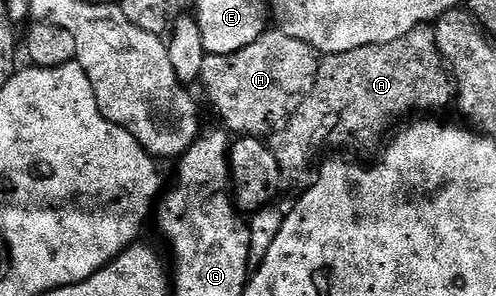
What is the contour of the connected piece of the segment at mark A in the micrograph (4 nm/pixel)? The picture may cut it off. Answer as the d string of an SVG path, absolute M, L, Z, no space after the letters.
M433 28L413 29L400 39L392 39L392 43L325 54L319 60L312 91L269 134L268 144L282 168L283 182L305 186L311 180L310 168L318 152L329 143L330 137L337 135L350 109L358 109L358 141L366 145L409 109L429 114L426 113L429 109L442 109L449 101L451 104L455 93L452 74L436 47Z

